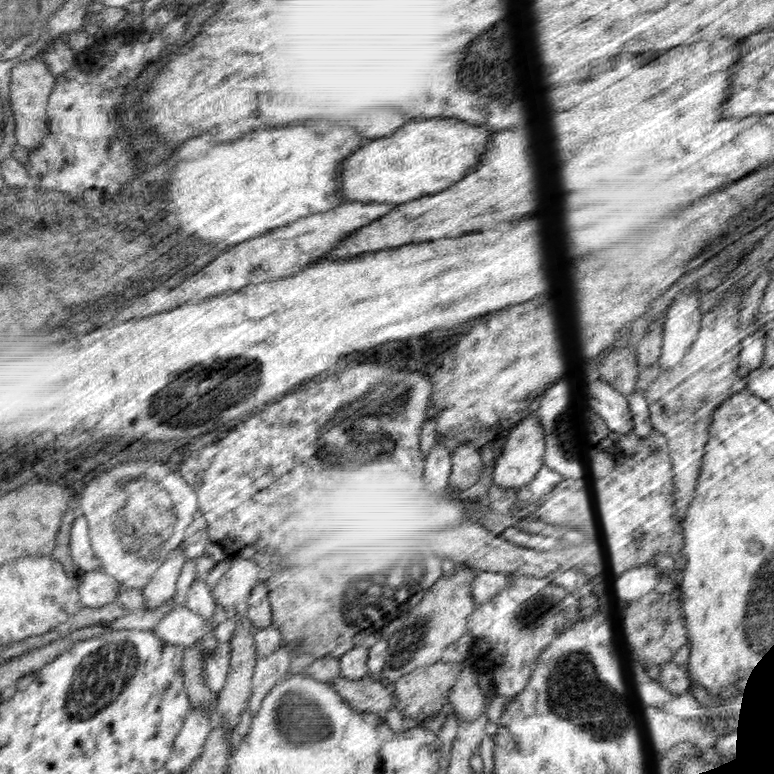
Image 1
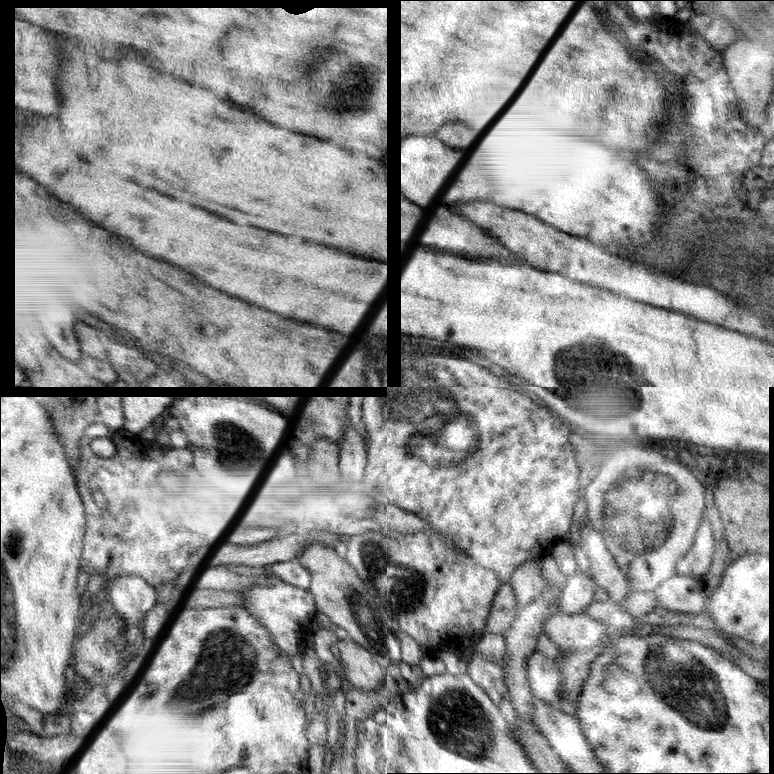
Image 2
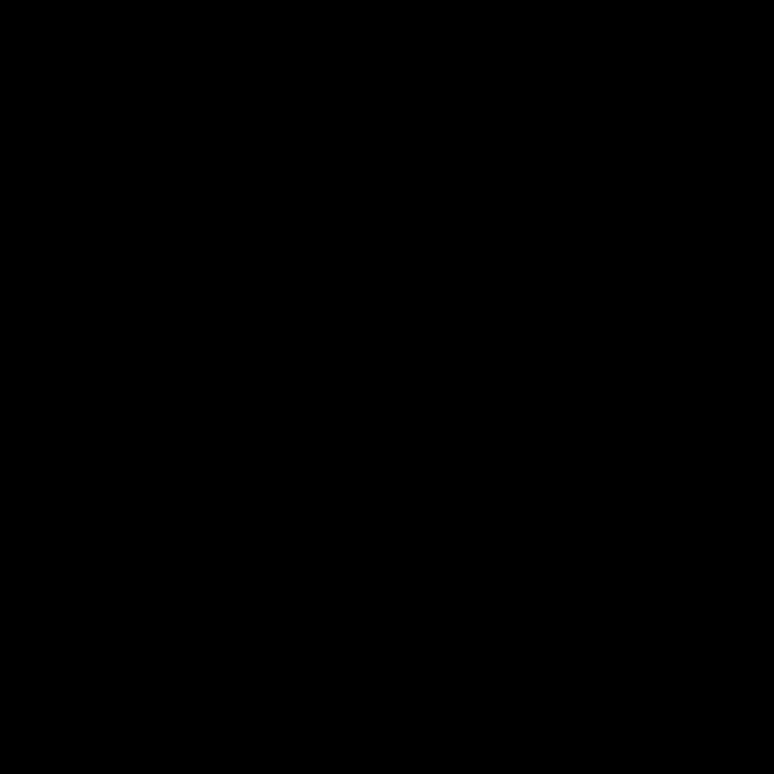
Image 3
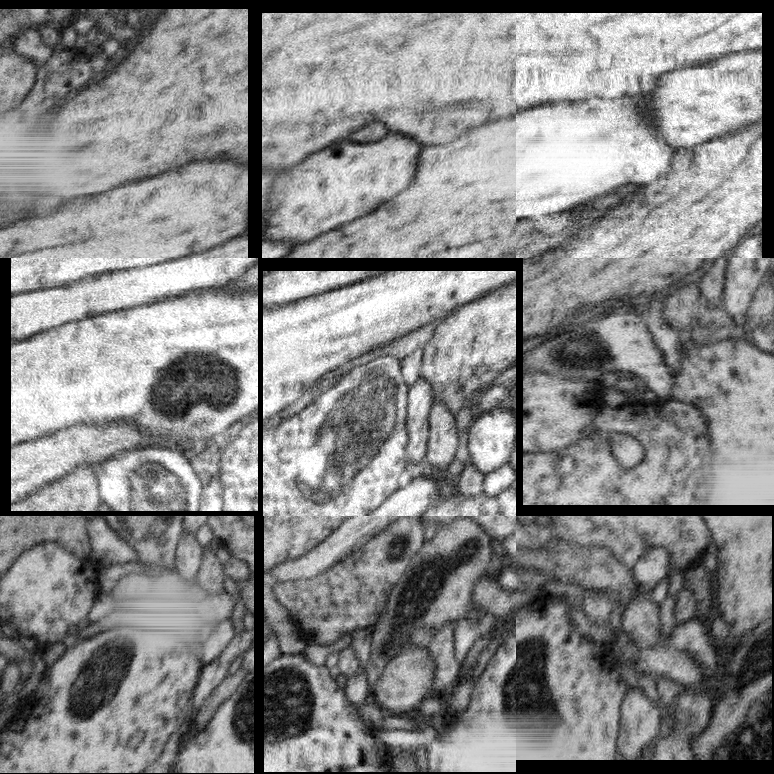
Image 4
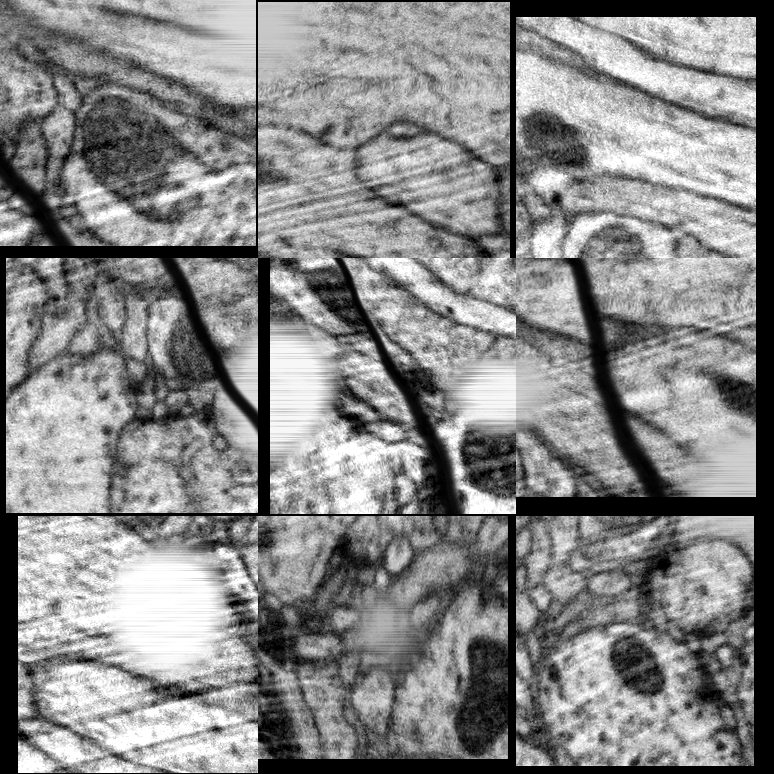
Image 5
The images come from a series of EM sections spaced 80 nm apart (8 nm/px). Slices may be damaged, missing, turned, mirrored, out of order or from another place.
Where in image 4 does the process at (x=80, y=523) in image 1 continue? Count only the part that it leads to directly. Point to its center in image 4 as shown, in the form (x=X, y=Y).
(x=105, y=547)

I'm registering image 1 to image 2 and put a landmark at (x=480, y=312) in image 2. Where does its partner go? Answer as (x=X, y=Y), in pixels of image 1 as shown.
(x=341, y=317)

